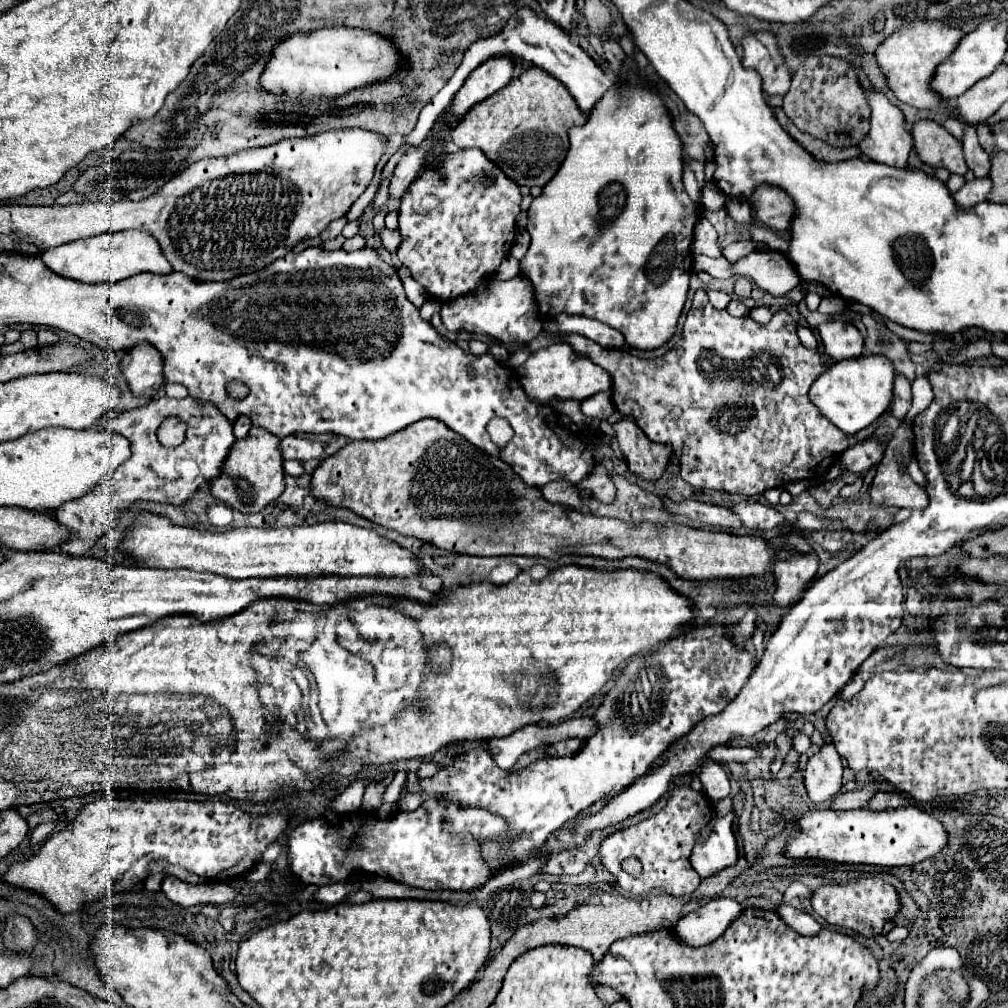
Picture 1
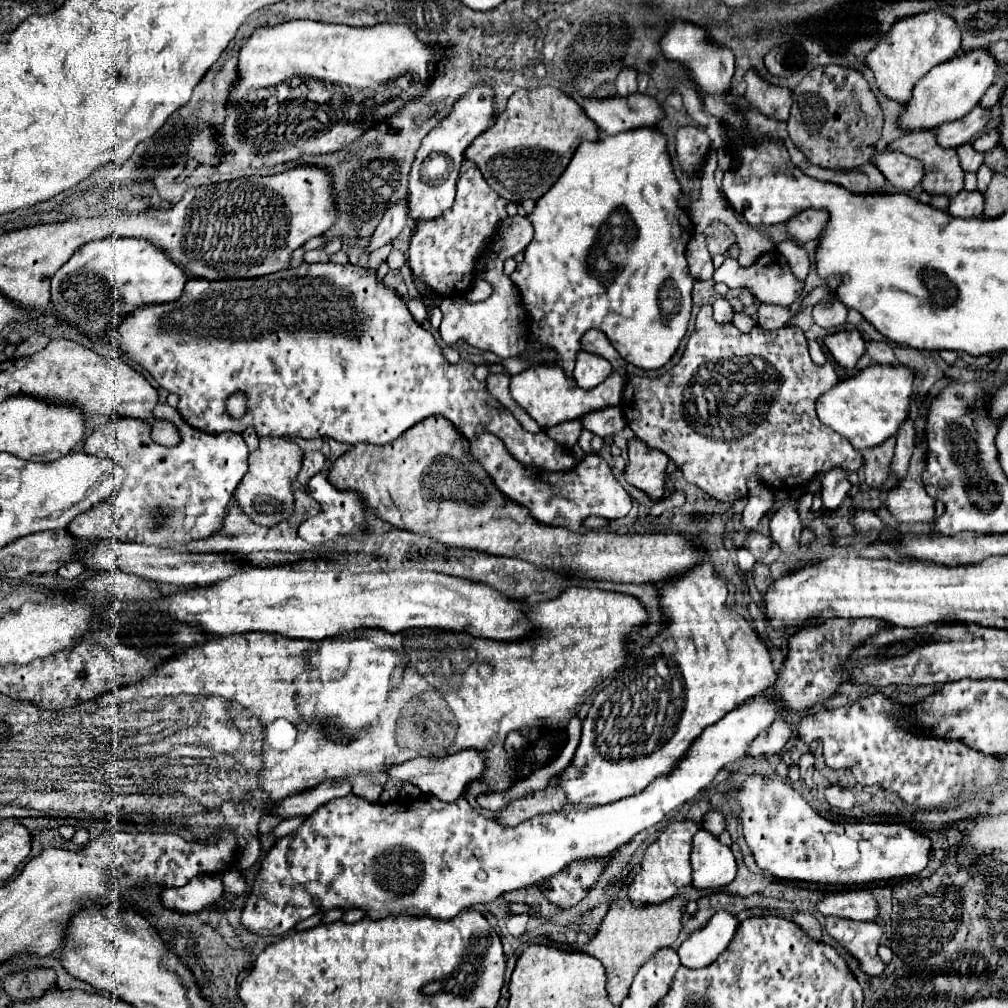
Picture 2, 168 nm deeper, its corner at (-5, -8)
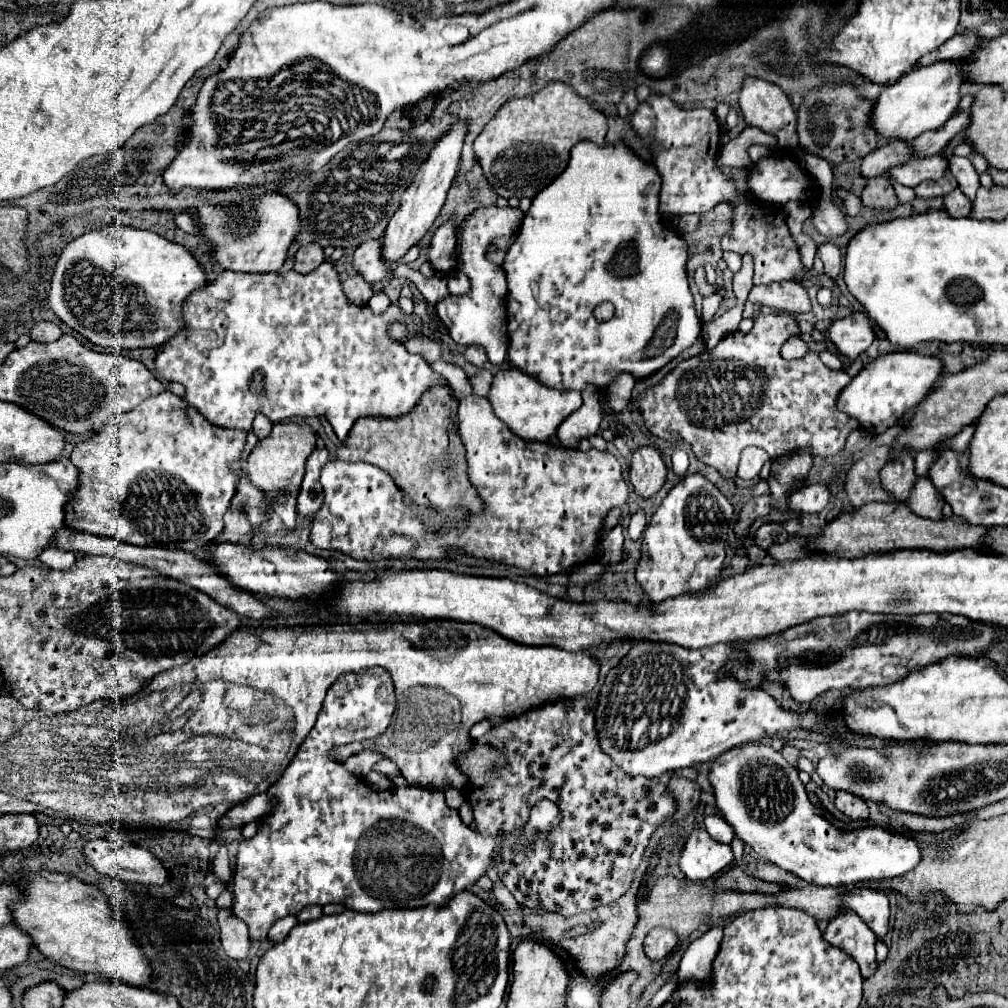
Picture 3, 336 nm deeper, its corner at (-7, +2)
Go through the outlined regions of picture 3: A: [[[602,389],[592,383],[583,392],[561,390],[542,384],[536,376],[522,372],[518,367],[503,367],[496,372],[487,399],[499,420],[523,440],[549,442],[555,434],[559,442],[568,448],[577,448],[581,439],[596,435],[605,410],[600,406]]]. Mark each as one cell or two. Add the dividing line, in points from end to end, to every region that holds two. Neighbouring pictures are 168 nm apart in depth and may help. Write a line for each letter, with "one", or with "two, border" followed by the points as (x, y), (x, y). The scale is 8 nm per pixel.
A: two, border (582, 392), (581, 406), (572, 411), (557, 426), (555, 433)

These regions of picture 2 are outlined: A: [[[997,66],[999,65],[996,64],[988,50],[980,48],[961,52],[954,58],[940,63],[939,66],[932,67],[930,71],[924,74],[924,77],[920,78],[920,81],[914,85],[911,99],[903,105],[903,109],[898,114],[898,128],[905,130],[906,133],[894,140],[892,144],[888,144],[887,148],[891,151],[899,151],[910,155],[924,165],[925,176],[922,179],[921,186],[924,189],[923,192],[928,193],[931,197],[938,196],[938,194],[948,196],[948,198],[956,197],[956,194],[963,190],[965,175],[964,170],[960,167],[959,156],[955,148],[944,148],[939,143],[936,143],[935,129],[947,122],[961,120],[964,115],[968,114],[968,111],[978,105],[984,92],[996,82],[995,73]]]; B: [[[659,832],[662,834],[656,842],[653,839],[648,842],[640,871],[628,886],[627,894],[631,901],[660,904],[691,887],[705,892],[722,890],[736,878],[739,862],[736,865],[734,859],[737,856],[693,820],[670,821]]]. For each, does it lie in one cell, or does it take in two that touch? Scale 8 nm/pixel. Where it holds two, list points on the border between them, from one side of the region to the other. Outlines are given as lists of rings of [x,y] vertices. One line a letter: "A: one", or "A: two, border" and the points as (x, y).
A: two, border (934, 131), (920, 128), (906, 132)
B: two, border (700, 826), (692, 837), (690, 851), (691, 886)

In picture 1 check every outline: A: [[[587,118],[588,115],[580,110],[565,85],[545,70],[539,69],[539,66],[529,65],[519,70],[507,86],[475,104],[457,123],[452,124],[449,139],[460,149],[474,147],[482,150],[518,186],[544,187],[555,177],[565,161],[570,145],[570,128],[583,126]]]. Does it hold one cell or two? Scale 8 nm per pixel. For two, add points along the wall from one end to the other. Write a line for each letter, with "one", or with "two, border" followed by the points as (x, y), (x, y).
A: one

